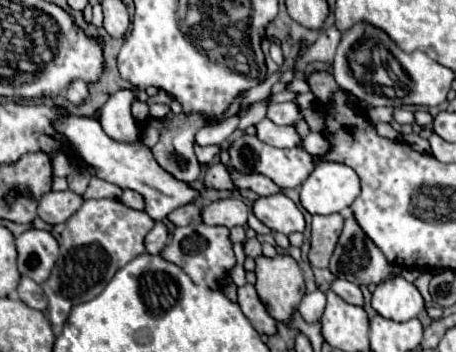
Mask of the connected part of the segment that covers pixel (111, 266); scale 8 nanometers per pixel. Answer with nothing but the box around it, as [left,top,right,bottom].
[41,199,155,327]

